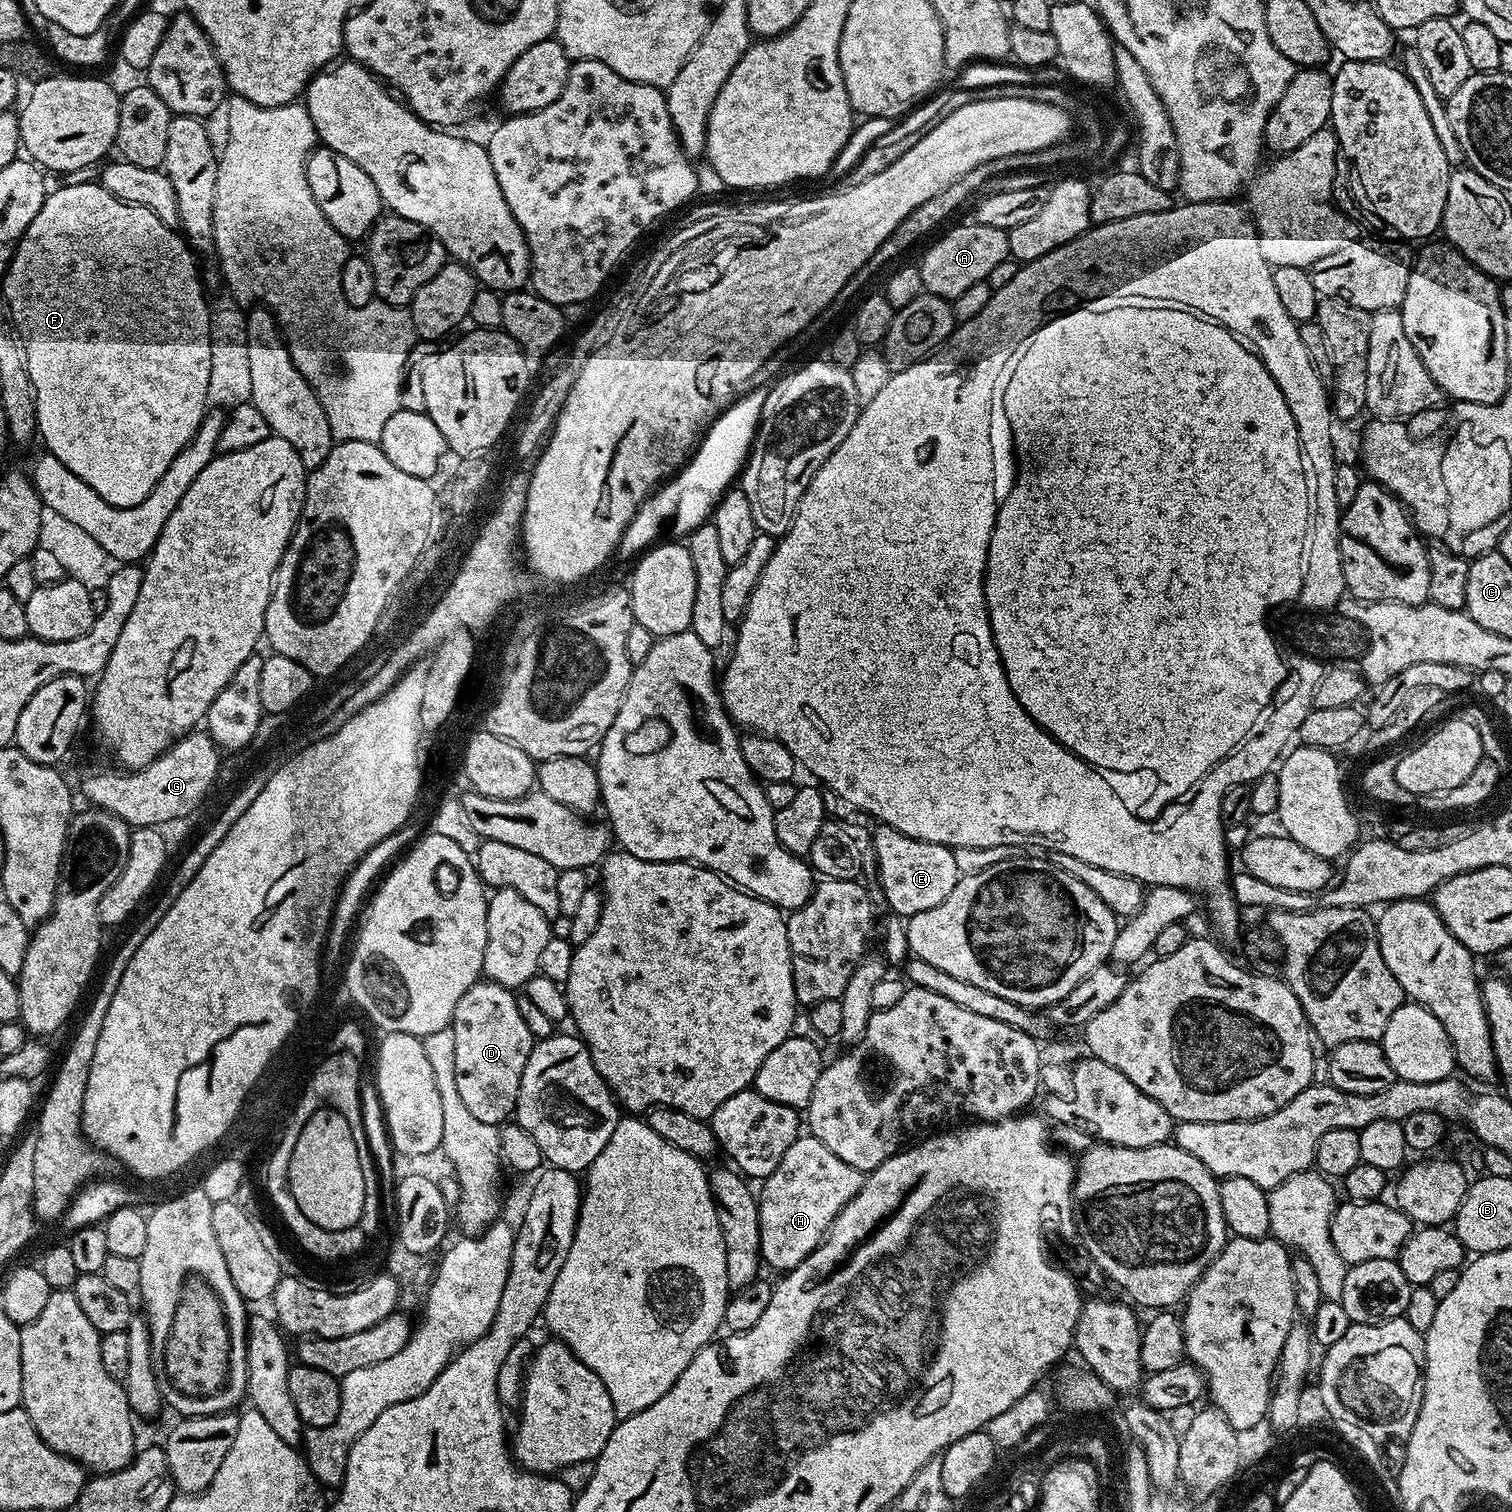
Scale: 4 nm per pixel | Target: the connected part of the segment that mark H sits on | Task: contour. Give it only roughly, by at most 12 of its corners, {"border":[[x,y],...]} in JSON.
{"border":[[801,1134],[758,1192],[761,1261],[820,1247],[865,1173]]}

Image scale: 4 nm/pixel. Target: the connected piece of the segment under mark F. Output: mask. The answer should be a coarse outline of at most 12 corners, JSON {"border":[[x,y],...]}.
{"border":[[45,195],[2,294],[45,449],[138,506],[208,408],[176,228]]}

